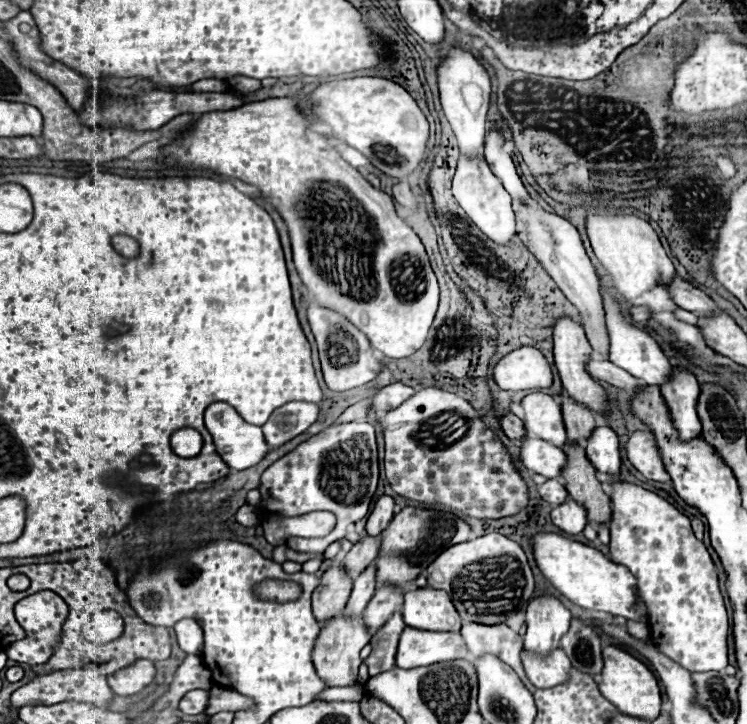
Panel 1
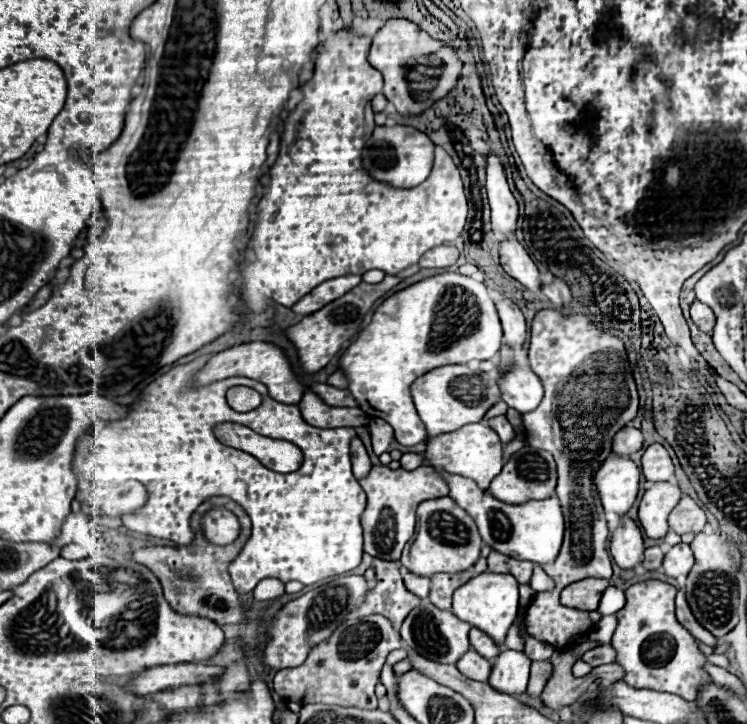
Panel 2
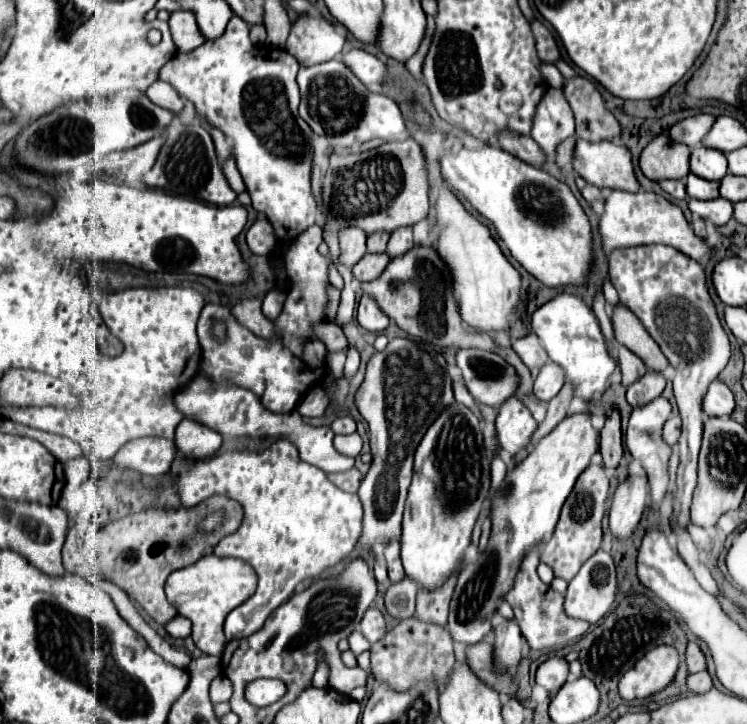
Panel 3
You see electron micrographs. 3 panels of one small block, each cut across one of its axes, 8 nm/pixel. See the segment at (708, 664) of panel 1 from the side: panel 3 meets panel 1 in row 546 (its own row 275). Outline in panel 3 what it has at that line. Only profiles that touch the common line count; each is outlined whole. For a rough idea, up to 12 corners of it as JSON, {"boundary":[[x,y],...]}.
{"boundary":[[664,244],[608,256],[672,368],[684,422],[670,522],[688,528],[702,398],[730,360],[704,268]]}

